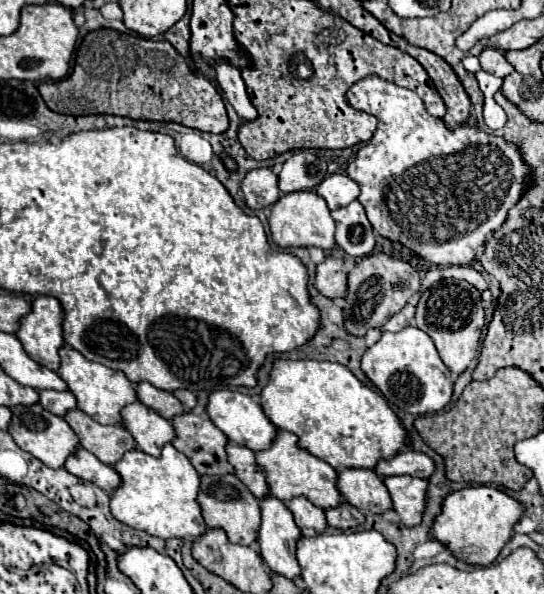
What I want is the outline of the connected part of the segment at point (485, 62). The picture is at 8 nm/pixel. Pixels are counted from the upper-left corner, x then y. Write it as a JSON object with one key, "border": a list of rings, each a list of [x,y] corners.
{"border":[[[486,48],[480,54],[480,66],[484,72],[490,72],[500,78],[506,78],[508,74],[514,72],[514,66],[504,58],[504,52],[496,50],[496,48]]]}

